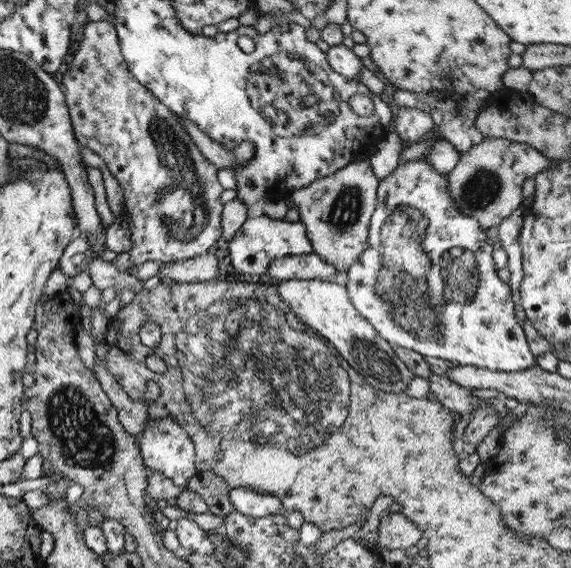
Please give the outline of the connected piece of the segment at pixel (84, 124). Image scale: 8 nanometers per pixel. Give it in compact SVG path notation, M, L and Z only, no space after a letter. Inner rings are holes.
M106 19L91 22L88 21L81 29L80 40L75 43L71 53L69 54L66 64L57 75L57 79L63 89L65 95L65 104L69 111L69 118L73 127L74 137L82 147L88 147L90 151L100 156L104 161L110 175L116 179L122 189L124 197L124 211L130 216L128 219L128 234L130 234L130 242L132 249L128 251L129 262L134 266L133 271L138 269L146 261L156 261L164 263L178 262L187 260L194 256L207 253L211 246L214 246L217 240L221 237L220 232L220 215L223 203L220 201L220 193L222 188L216 180L217 167L210 163L200 153L200 150L194 145L190 136L186 133L183 125L179 122L176 114L173 114L162 102L159 102L151 91L148 91L143 85L140 85L134 76L127 70L126 62L122 57L120 46L118 43L117 33L113 23L109 23Z

